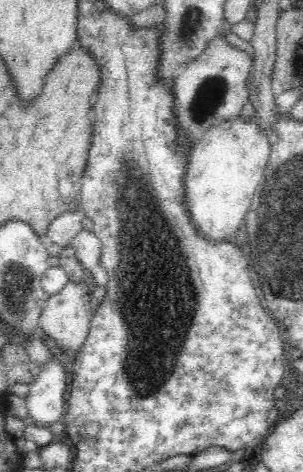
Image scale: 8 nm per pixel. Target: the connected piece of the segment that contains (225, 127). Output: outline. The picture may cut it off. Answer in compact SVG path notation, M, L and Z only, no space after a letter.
M240 116L228 122L221 122L210 127L190 149L190 155L183 173L184 199L183 206L191 218L191 224L203 238L211 242L237 240L235 235L247 212L252 206L255 193L265 173L265 166L270 155L270 139L259 130L257 118L245 121Z

